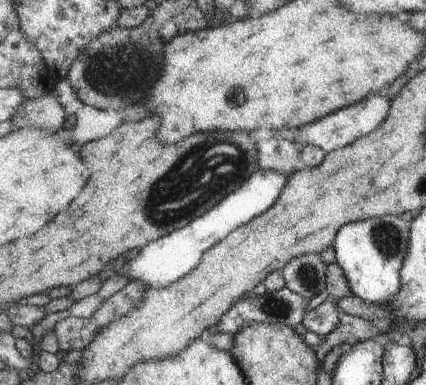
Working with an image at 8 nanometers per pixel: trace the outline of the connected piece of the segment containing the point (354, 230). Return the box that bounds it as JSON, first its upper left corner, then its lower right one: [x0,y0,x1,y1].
[334,215,410,305]

